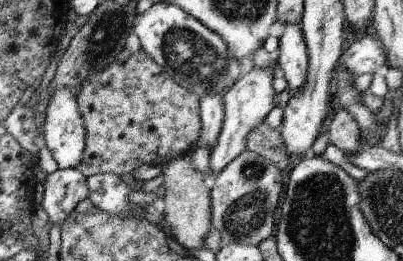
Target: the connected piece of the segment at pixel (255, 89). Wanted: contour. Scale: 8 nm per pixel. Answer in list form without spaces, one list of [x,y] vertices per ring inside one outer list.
[[[253,66],[252,70],[237,80],[223,95],[224,120],[221,133],[218,135],[217,145],[210,153],[211,176],[205,176],[208,183],[212,183],[215,175],[219,173],[230,161],[246,150],[247,136],[263,123],[267,114],[275,107],[275,90],[273,79],[277,75],[269,67]]]

